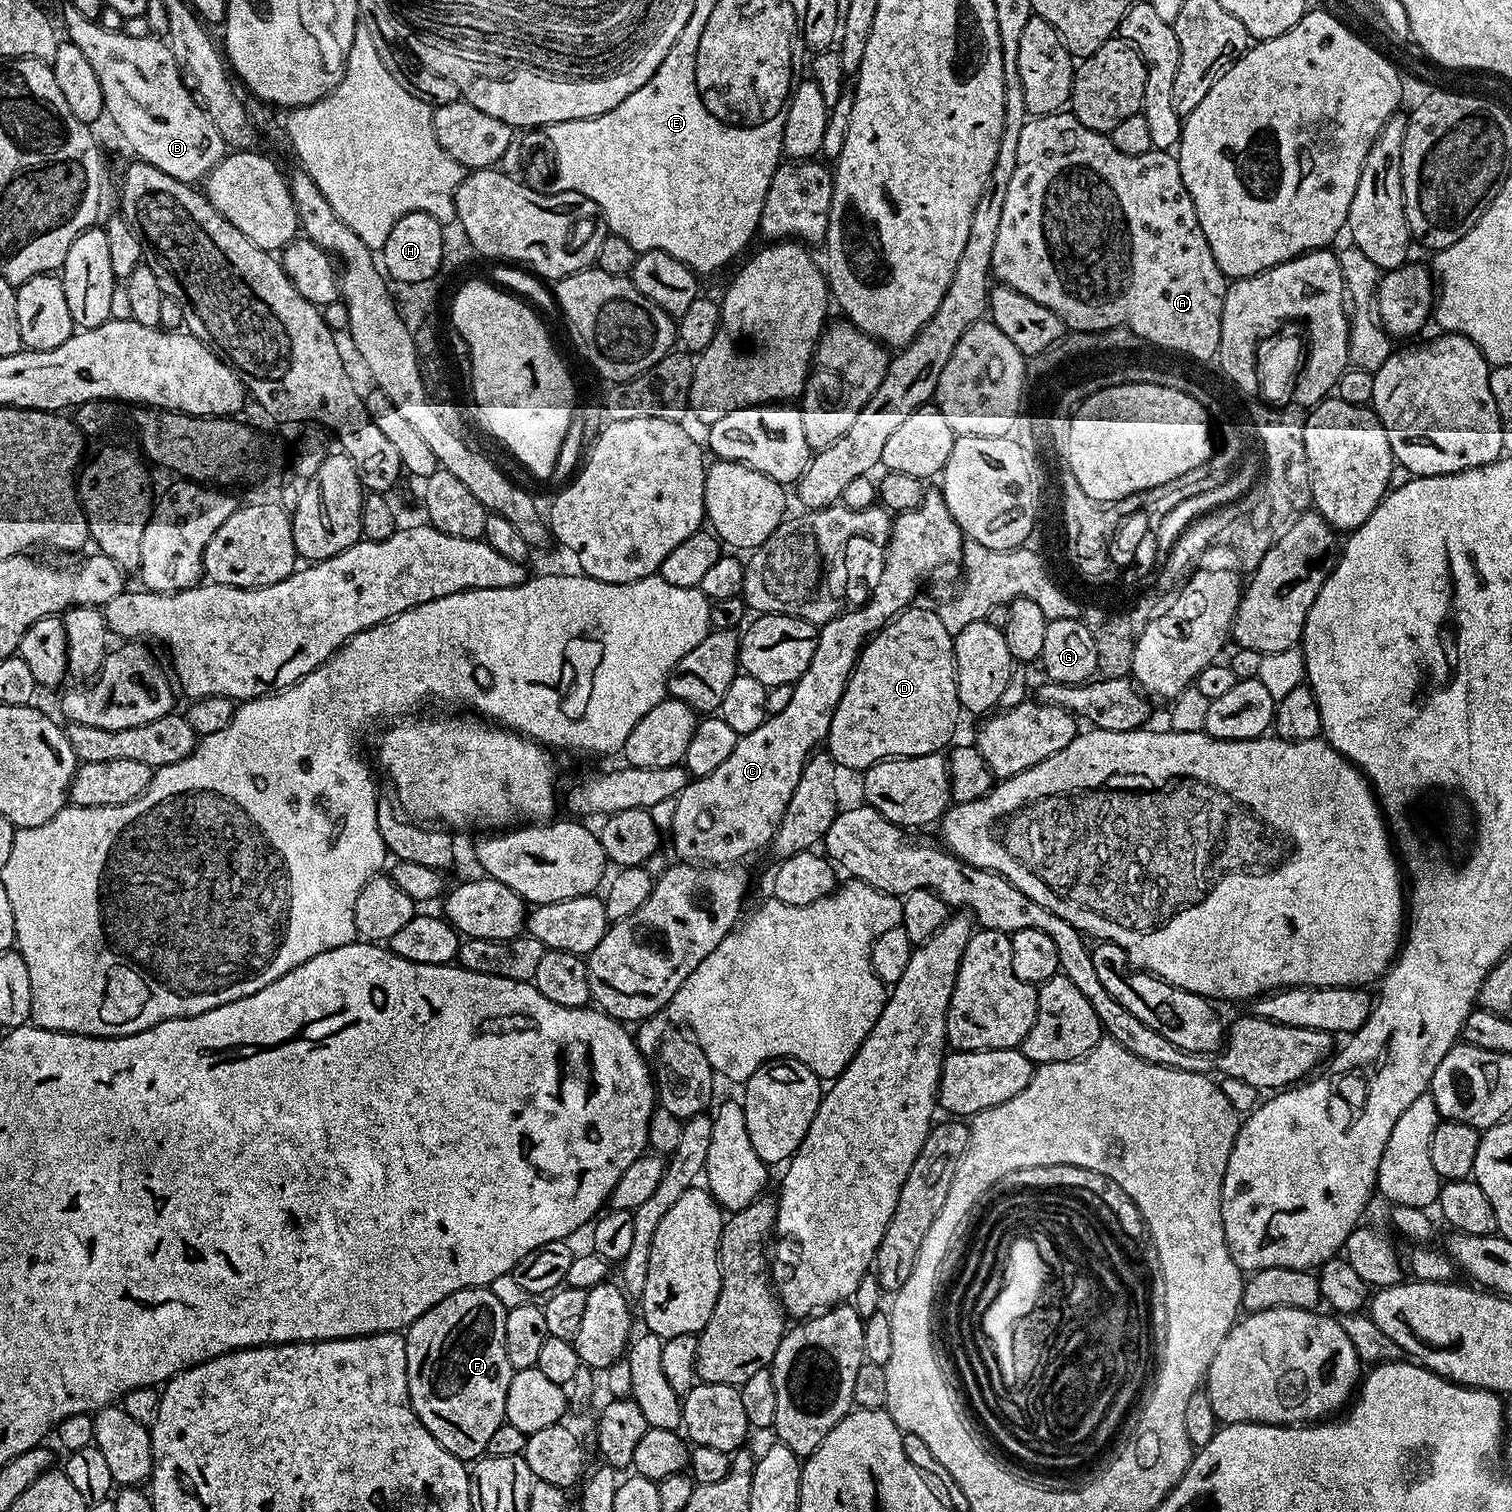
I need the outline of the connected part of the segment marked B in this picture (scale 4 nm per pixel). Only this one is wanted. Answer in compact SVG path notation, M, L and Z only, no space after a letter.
M65 8L67 39L94 66L94 74L98 74L102 86L107 119L116 123L125 142L143 163L162 170L162 174L170 174L170 178L178 178L183 184L203 181L226 154L226 145L203 104L188 91L171 47L152 34L128 36L127 31L111 32L82 14L82 10Z

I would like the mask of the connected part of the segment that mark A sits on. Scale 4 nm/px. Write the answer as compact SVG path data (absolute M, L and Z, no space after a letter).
M1061 110L1059 112L1051 112L1045 116L1032 116L1025 120L1022 126L1022 134L1018 134L1018 159L1014 162L1014 174L1010 174L1010 186L1006 190L1006 202L1002 202L1002 218L998 225L998 238L994 241L994 254L992 255L992 269L990 272L995 279L996 276L1000 279L997 281L1003 287L1013 288L1024 294L1026 298L1030 298L1034 302L1054 310L1060 315L1061 321L1066 322L1069 329L1077 332L1104 332L1112 328L1129 328L1145 345L1157 344L1158 347L1165 348L1168 352L1181 352L1182 355L1189 356L1192 360L1208 360L1211 356L1213 359L1219 353L1220 339L1222 338L1222 306L1228 293L1230 280L1229 277L1224 275L1223 270L1218 266L1218 262L1214 262L1214 254L1210 250L1210 242L1206 242L1206 234L1202 234L1202 226L1198 222L1198 214L1194 210L1194 202L1186 190L1186 182L1182 182L1182 170L1180 169L1179 159L1168 150L1153 150L1146 154L1138 154L1137 156L1122 154L1122 150L1118 150L1114 146L1111 135L1095 132L1086 126L1082 126L1082 122L1078 122L1078 118L1072 115L1071 111Z

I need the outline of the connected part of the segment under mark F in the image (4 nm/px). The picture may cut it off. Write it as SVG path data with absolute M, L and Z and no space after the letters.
M488 1286L463 1288L426 1310L404 1336L412 1409L432 1437L465 1462L481 1459L494 1430L506 1423L506 1394L514 1371L506 1358L507 1313Z

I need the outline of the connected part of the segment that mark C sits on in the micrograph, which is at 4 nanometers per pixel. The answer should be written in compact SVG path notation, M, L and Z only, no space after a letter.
M925 491L916 508L901 512L891 521L887 547L884 549L884 567L878 584L871 590L871 596L863 607L841 612L825 624L819 625L814 646L814 658L810 658L810 666L802 678L792 685L790 702L786 702L786 710L773 712L768 719L750 734L739 737L734 746L734 754L718 766L710 774L693 779L679 795L676 796L674 820L670 829L672 844L681 861L685 864L701 866L736 866L747 856L760 852L771 845L774 834L786 814L786 806L794 794L794 786L798 786L798 778L802 774L804 764L809 756L827 741L830 722L842 694L846 690L849 678L860 657L864 645L884 627L895 620L905 608L913 603L920 583L931 572L944 568L961 559L966 537L961 532L958 522L948 512L943 491Z

